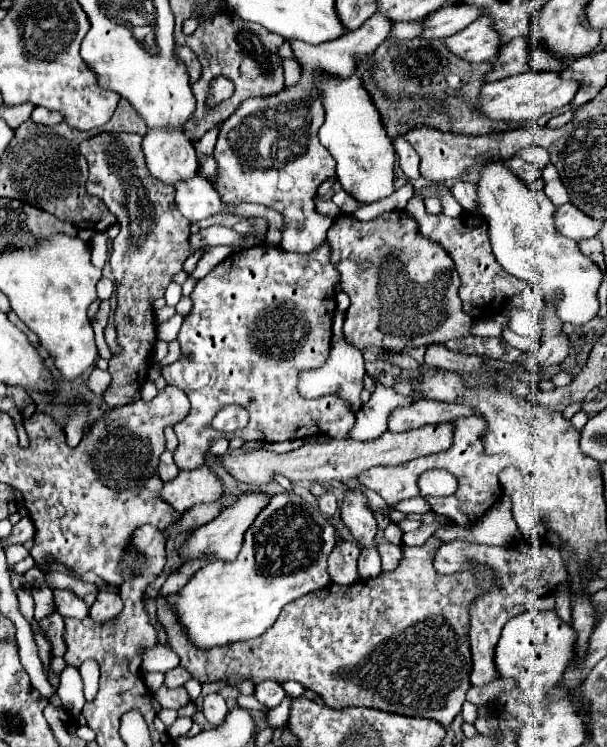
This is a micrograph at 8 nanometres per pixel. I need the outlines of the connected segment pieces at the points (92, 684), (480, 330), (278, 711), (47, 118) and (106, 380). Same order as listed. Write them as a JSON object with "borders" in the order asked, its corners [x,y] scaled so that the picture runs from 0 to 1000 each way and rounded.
{"borders":[[[[142,884],[135,892],[132,892],[132,905],[135,905],[135,913],[138,913],[138,934],[148,940],[158,934],[158,926],[161,926],[161,889],[158,884]]],[[[825,420],[815,426],[783,431],[776,439],[776,448],[824,452],[835,435],[837,424],[830,420]]],[[[471,932],[468,940],[461,940],[458,948],[451,948],[451,950],[442,953],[442,961],[438,964],[442,964],[445,975],[465,975],[465,972],[471,972],[474,953],[478,953],[478,942],[481,942],[481,934]]],[[[56,145],[53,150],[53,161],[61,166],[76,169],[87,169],[105,163],[105,158],[99,155],[99,150],[89,150],[89,147],[76,147],[76,145]]],[[[155,493],[148,498],[148,503],[145,503],[145,522],[152,522],[158,530],[171,530],[171,525],[181,517],[181,511],[185,511],[181,498],[171,498],[165,493]]]]}

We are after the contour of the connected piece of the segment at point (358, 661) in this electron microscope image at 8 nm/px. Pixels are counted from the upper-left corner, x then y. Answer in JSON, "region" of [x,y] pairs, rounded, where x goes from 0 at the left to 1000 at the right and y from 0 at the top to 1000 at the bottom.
{"region":[[[705,720],[699,731],[662,731],[666,747],[656,760],[636,768],[623,768],[610,776],[590,776],[580,784],[540,782],[537,790],[511,793],[494,803],[484,803],[458,825],[455,835],[442,841],[422,857],[399,862],[382,862],[376,867],[353,867],[329,873],[310,862],[303,843],[290,835],[290,825],[270,814],[270,798],[260,798],[260,830],[273,841],[277,862],[297,881],[297,892],[331,914],[379,912],[392,916],[399,910],[415,910],[428,916],[435,910],[488,910],[504,924],[521,926],[540,945],[600,945],[619,948],[659,959],[708,961],[725,967],[731,975],[745,969],[751,956],[758,956],[768,937],[768,924],[774,918],[771,900],[778,897],[778,881],[771,873],[771,814],[774,806],[804,787],[804,766],[784,760],[784,766],[761,768],[722,768],[715,763],[715,742],[728,726],[722,720]]]}

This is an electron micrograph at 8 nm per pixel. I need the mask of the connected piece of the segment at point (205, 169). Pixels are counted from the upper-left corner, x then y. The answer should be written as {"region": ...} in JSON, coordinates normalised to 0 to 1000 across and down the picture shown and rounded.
{"region":[[[326,209],[326,212],[329,212],[329,236],[336,236],[339,241],[353,241],[356,238],[353,212],[339,212],[339,209]]]}

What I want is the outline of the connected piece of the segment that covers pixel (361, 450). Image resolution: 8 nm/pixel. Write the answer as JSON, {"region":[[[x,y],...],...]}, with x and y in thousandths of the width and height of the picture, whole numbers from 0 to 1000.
{"region":[[[708,568],[699,573],[672,576],[672,578],[643,578],[636,576],[619,589],[606,592],[586,592],[586,589],[544,589],[540,594],[498,594],[494,600],[471,605],[471,608],[451,608],[445,602],[382,602],[376,600],[372,608],[359,610],[362,621],[372,627],[376,635],[382,635],[389,643],[412,648],[418,653],[428,653],[451,643],[455,635],[465,635],[474,643],[507,643],[507,645],[573,645],[577,640],[586,640],[593,632],[610,629],[616,624],[656,624],[662,618],[718,608],[728,602],[738,602],[745,597],[748,584],[748,568]]]}

